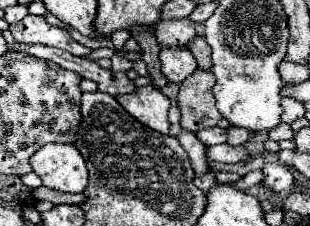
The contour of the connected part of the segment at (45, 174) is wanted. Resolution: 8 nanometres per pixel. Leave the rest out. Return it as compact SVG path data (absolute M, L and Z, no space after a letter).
M45 144L31 156L33 172L51 190L83 192L87 186L85 160L73 144Z

